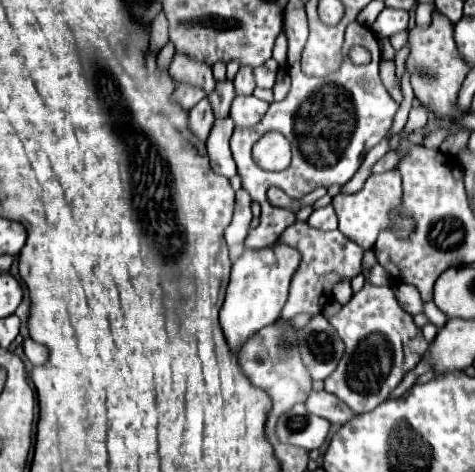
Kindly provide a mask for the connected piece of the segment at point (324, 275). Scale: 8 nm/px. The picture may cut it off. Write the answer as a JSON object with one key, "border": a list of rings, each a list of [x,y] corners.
{"border":[[[296,221],[292,227],[284,231],[280,241],[288,243],[290,247],[296,247],[302,255],[300,267],[294,273],[294,279],[290,283],[290,295],[282,309],[284,319],[292,319],[300,313],[320,313],[322,307],[332,299],[332,289],[342,279],[352,279],[358,273],[362,273],[362,255],[364,249],[356,247],[348,237],[344,237],[338,229],[336,231],[320,231],[310,227],[308,223]]]}

